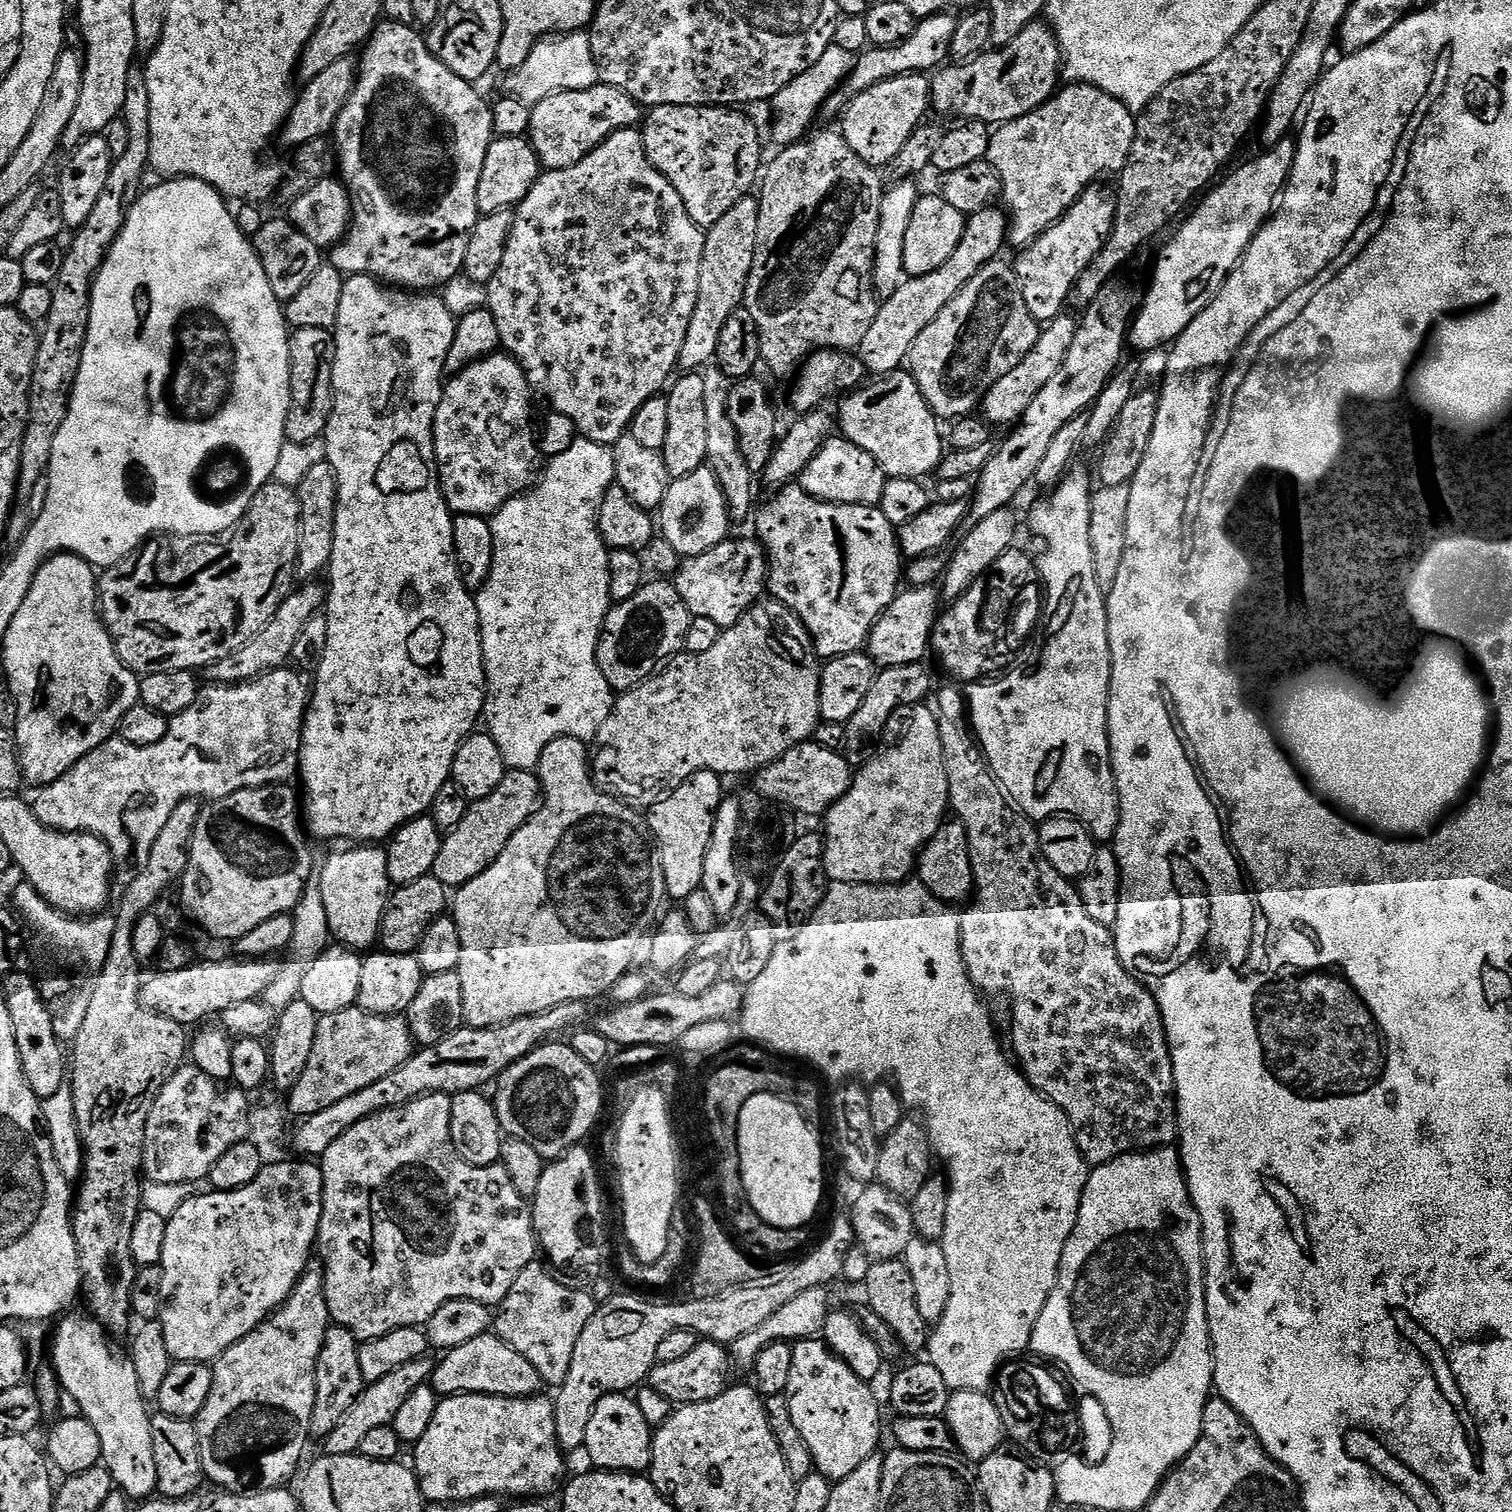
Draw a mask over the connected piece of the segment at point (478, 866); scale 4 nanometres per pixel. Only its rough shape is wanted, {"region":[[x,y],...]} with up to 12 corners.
{"region":[[505,771],[441,839],[432,875],[478,878],[544,798],[535,771]]}

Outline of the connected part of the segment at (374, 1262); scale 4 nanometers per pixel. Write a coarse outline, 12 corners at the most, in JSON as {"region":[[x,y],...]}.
{"region":[[452,1096],[346,1130],[318,1163],[333,1325],[363,1342],[498,1306],[538,1256]]}

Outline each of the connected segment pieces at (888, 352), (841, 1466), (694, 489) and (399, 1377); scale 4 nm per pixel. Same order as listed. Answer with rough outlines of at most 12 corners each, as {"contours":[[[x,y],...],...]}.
{"contours":[[[1007,213],[967,217],[945,265],[886,297],[858,349],[873,377],[1001,255]],[[823,1339],[792,1344],[790,1418],[835,1482],[880,1444],[880,1404]],[[711,468],[675,477],[658,532],[682,558],[729,539]],[[431,1355],[367,1385],[324,1439],[330,1456],[357,1455],[392,1427],[399,1408],[431,1381]]]}

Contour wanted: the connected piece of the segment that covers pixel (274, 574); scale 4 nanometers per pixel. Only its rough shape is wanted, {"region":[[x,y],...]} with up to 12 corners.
{"region":[[275,482],[218,538],[160,534],[103,569],[137,676],[204,670],[297,579]]}

